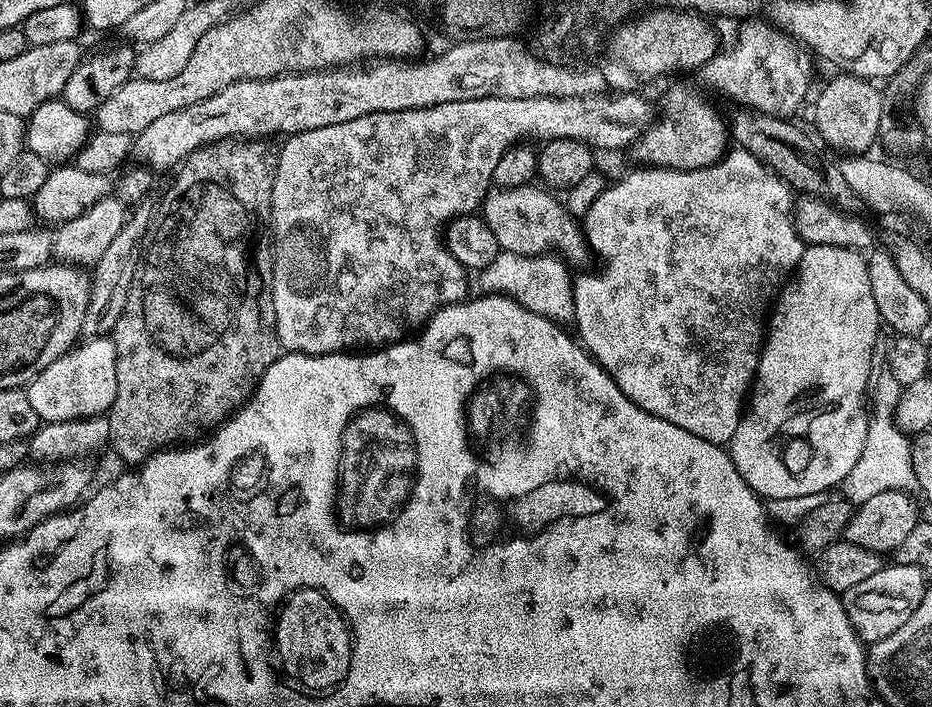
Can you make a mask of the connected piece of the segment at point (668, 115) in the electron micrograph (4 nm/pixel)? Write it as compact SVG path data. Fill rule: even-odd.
M672 88L664 96L664 117L641 132L630 145L632 156L644 166L659 168L705 168L716 164L730 144L730 128L712 104L688 88ZM725 147L725 148L724 148Z

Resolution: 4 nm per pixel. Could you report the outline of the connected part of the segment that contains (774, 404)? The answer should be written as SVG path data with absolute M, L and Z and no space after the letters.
M808 244L805 247L802 258L800 259L800 267L796 269L794 275L781 287L775 301L774 307L770 312L770 319L766 324L766 335L764 337L764 347L760 350L760 361L756 367L756 379L752 382L750 389L750 395L746 401L746 411L743 416L740 417L738 422L738 430L734 430L730 441L730 455L732 461L736 464L736 469L740 471L746 478L746 482L751 488L759 492L761 497L767 498L768 500L782 499L782 498L793 498L798 495L804 494L818 494L819 492L827 493L828 488L832 488L835 484L840 484L849 479L854 470L854 466L858 466L858 460L862 458L862 452L866 450L867 434L868 434L868 422L870 419L870 381L874 376L874 367L872 368L872 355L876 352L876 339L880 336L880 328L882 329L882 321L880 319L880 311L878 310L878 302L874 302L874 290L870 290L870 274L868 273L869 261L863 260L861 253L855 248L843 248L840 245L824 245L824 244Z

